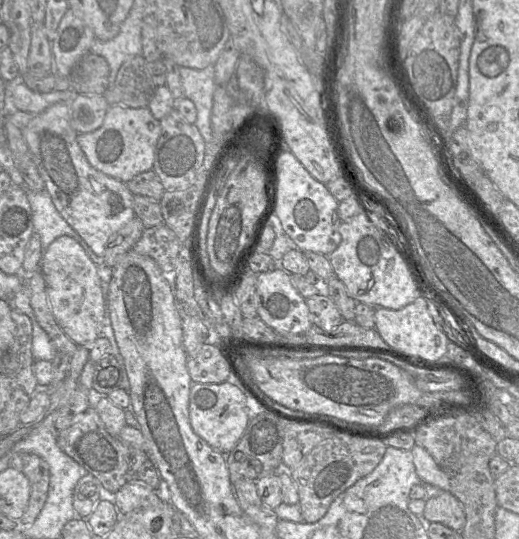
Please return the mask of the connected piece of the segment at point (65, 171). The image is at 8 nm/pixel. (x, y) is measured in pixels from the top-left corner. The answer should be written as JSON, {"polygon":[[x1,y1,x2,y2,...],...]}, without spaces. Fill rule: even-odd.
{"polygon":[[58,102,35,115,21,129,38,173,57,211,88,244,103,257,109,237,136,217,134,194,122,181,95,169,80,148,71,126,69,103]]}

